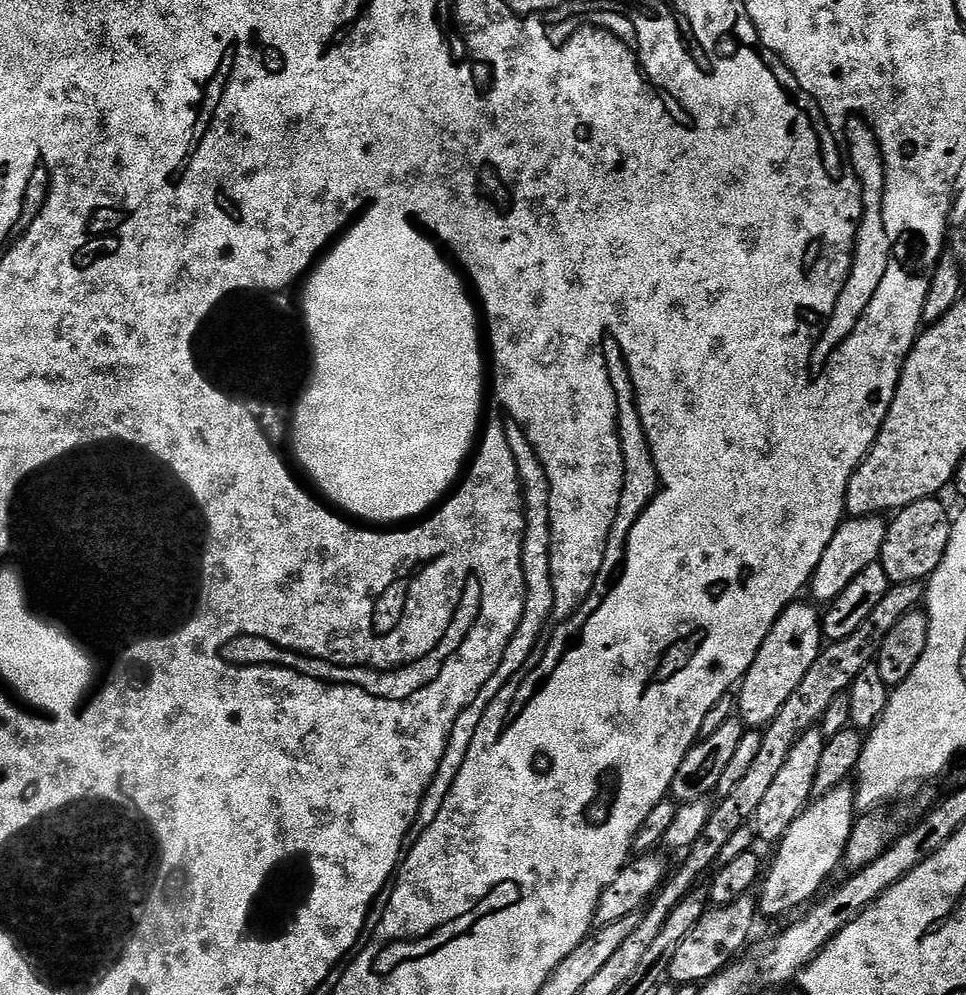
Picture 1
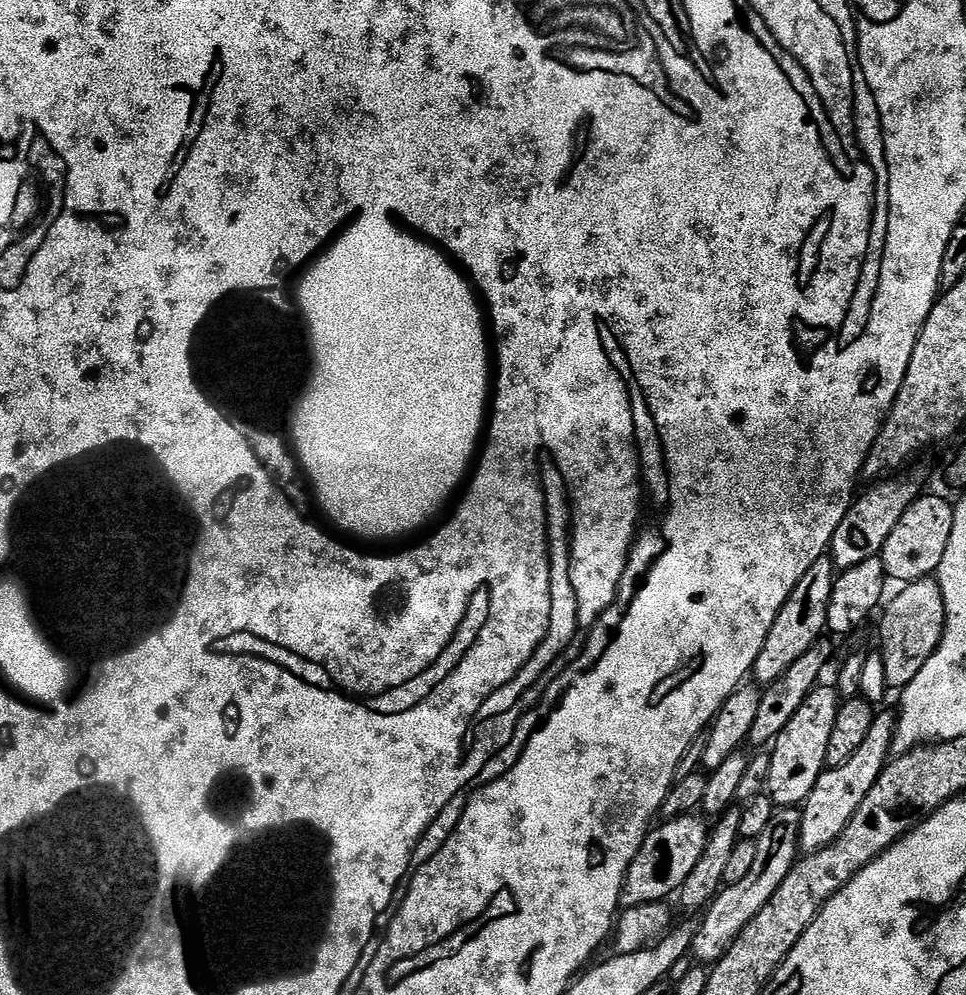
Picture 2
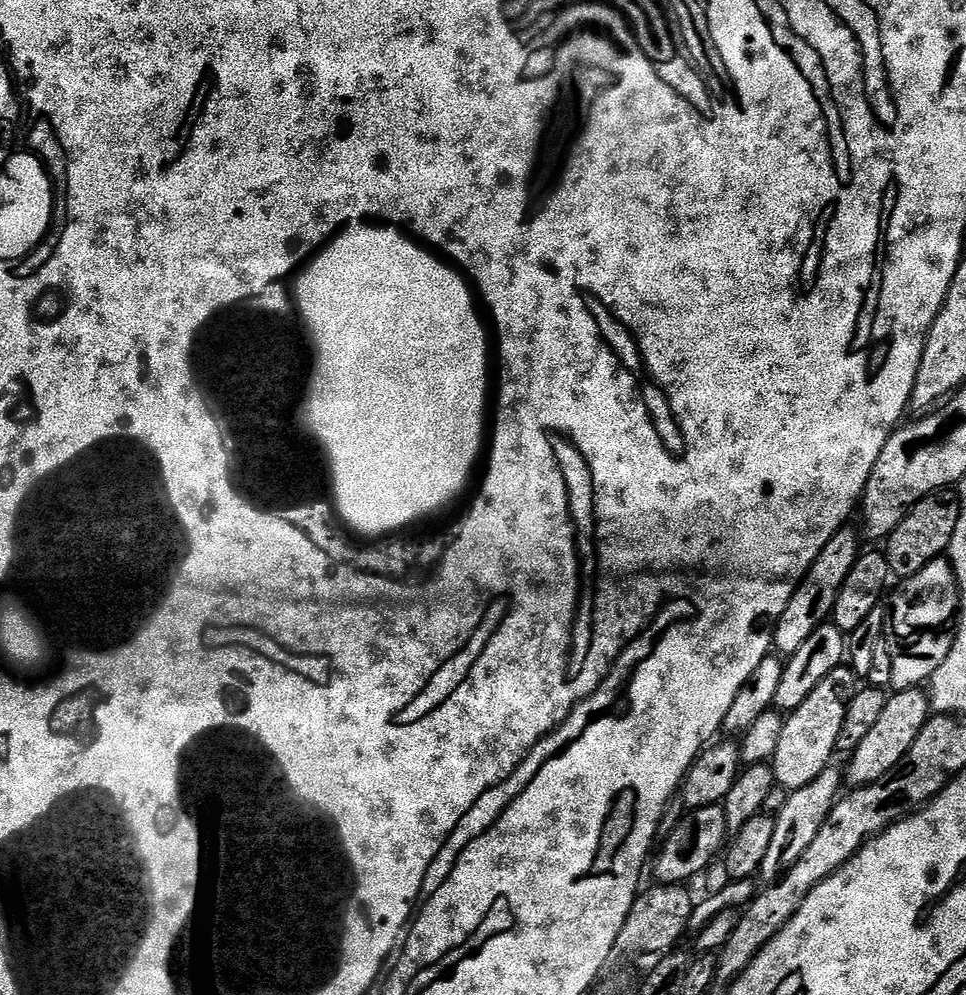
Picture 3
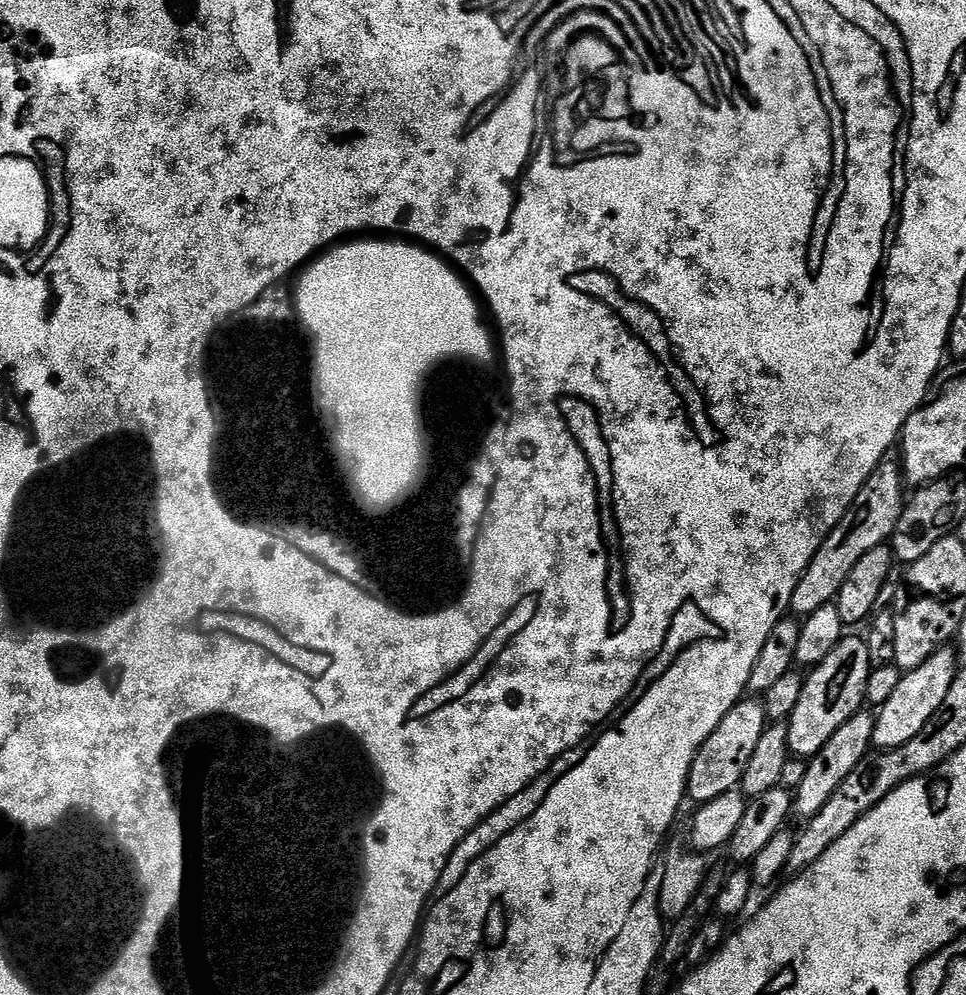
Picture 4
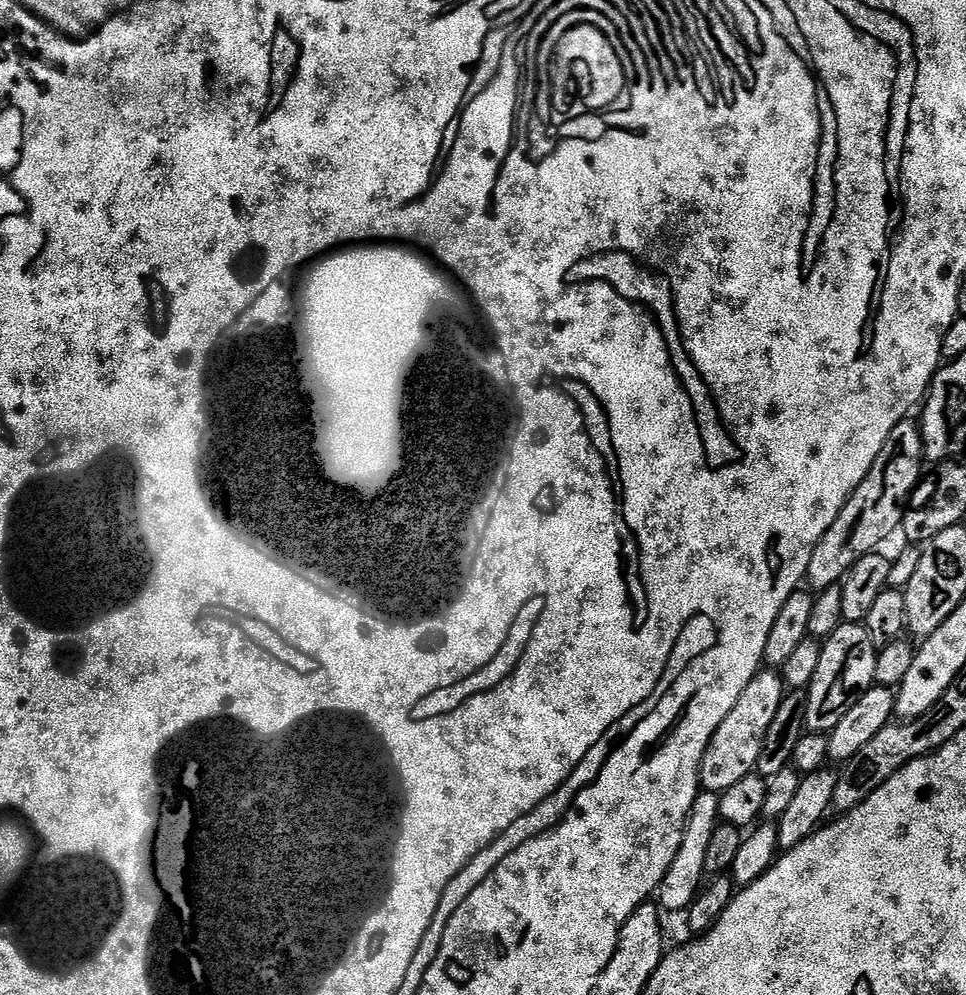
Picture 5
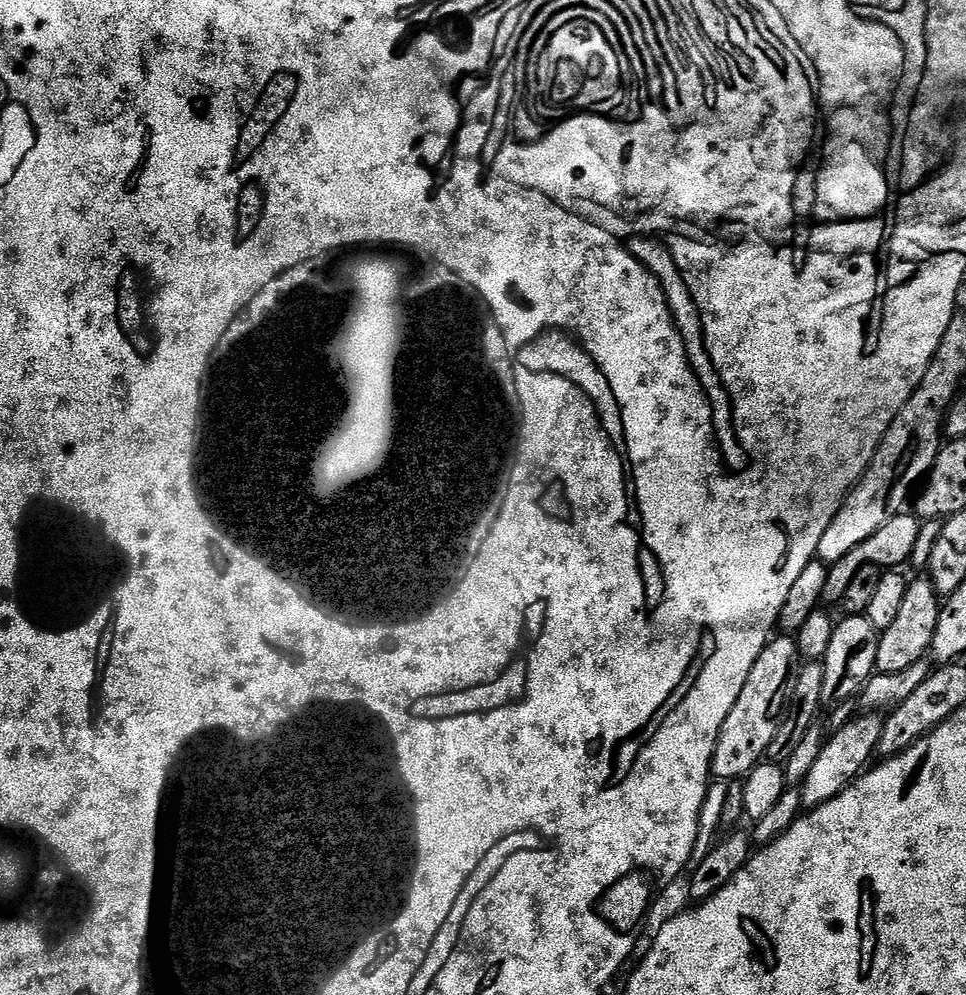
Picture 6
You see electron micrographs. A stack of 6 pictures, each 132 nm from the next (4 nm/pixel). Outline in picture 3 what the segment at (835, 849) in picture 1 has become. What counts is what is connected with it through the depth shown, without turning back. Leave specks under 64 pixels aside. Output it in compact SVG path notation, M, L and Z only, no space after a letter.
M912 688L909 692L893 691L888 696L882 714L878 714L878 722L870 726L870 734L866 734L866 738L862 738L862 742L850 754L849 760L852 761L849 762L848 768L846 767L847 783L852 788L862 788L896 768L900 759L910 750L910 746L914 746L914 738L918 738L929 715L930 701L927 691L920 688Z

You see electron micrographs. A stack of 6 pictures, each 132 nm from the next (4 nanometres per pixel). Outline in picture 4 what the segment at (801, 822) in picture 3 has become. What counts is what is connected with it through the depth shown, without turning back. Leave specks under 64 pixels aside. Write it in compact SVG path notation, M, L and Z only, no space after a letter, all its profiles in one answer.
M871 711L856 712L846 722L842 722L842 726L834 730L826 746L822 746L822 750L818 750L818 754L807 761L806 776L802 784L794 791L794 812L797 817L799 815L804 816L803 818L816 816L818 810L822 810L826 802L830 802L830 794L834 794L834 790L838 790L838 786L846 782L854 766L858 766L858 762L862 762L873 751L872 739L875 725L876 717Z

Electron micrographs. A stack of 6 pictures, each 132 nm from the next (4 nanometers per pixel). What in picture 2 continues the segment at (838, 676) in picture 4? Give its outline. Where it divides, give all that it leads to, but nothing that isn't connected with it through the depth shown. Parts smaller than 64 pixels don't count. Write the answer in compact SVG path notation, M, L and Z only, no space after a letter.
M817 686L806 698L806 702L798 706L798 714L786 722L786 730L782 730L782 734L778 734L771 745L772 765L766 792L780 808L803 805L810 790L814 790L814 782L818 782L820 775L826 771L826 746L834 730L834 718L838 718L842 697L835 687L824 687Z

